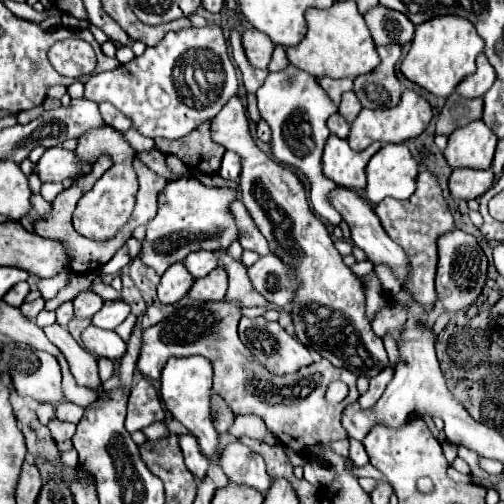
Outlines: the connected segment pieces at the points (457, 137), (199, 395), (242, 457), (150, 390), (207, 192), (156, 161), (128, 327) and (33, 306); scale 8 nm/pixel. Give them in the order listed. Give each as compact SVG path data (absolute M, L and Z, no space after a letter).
M474 120L464 128L456 128L456 132L448 136L444 158L452 169L468 167L488 170L494 158L496 142L496 134L482 120Z
M204 356L170 358L166 362L160 378L160 396L166 408L172 412L176 420L180 420L190 430L190 434L198 438L198 446L202 454L206 454L208 460L216 460L220 456L220 442L212 426L210 394L212 394L212 364Z
M240 442L228 444L228 448L220 456L220 466L234 484L252 486L260 492L272 486L272 478L266 472L264 460L258 454L252 454Z
M140 378L130 390L126 428L136 430L134 426L150 426L154 422L164 422L164 420L166 416L162 412L162 404L154 386L148 380Z
M180 178L168 182L158 196L158 214L146 226L146 236L140 242L140 260L154 268L156 274L164 274L174 262L182 262L190 252L228 248L238 238L238 228L228 204L236 198L236 190L230 188L206 188L194 178Z
M140 152L140 154L136 154L136 158L140 160L140 162L144 162L152 172L156 172L158 176L164 176L166 180L172 180L174 176L172 176L172 170L168 168L168 164L166 164L166 160L164 160L164 156L160 156L160 152Z
M130 314L118 328L116 328L116 334L122 338L122 340L126 340L128 342L128 338L130 338L130 334L132 334L132 328L134 328L134 324L136 324L136 316L134 314Z
M36 298L34 302L24 302L24 304L20 306L20 310L22 310L22 314L24 314L26 318L36 318L36 314L38 314L42 308L44 308L44 298Z

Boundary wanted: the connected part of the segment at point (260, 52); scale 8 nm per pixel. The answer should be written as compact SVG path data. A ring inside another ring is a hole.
M248 28L242 32L242 46L244 46L244 52L246 52L246 58L248 62L254 66L254 68L266 68L268 62L270 62L270 56L272 56L272 50L274 50L274 44L270 42L270 38L254 28Z

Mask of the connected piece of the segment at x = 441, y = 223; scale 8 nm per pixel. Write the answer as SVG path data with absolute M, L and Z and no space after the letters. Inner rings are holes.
M422 172L422 174L418 174L416 192L408 200L402 200L402 202L398 202L394 198L382 200L380 204L374 206L374 212L380 218L388 236L392 240L396 240L396 244L400 244L410 256L408 290L422 306L426 306L426 308L434 306L438 300L436 288L434 288L436 266L438 266L438 238L456 228L452 212L442 196L442 188L440 188L438 180L430 172Z

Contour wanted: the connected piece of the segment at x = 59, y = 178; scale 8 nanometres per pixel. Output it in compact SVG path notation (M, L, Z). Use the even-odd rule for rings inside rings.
M54 146L44 152L44 156L36 162L36 172L42 182L64 182L72 178L82 168L82 164L76 158L76 152L64 150L60 146Z

